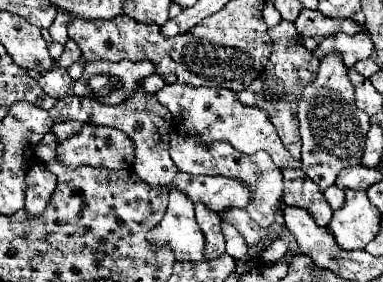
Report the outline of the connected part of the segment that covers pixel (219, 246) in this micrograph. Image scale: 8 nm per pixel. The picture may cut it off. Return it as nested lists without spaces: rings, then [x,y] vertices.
[[[200,201],[194,205],[194,211],[196,211],[196,221],[198,221],[198,225],[200,225],[200,229],[202,229],[204,237],[206,237],[206,243],[208,243],[206,245],[208,257],[212,257],[212,259],[220,257],[224,253],[224,245],[226,245],[224,235],[222,235],[222,227],[220,227],[222,219],[218,217],[218,213],[208,209]]]

